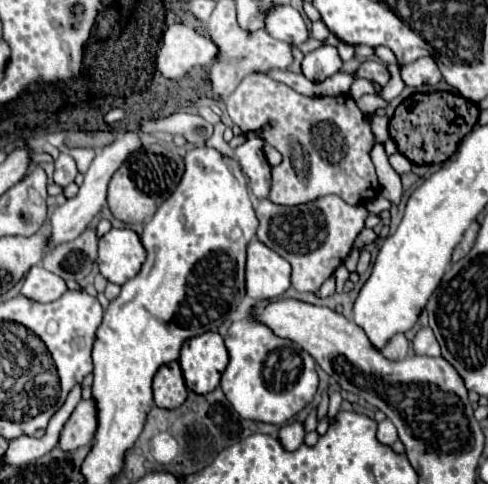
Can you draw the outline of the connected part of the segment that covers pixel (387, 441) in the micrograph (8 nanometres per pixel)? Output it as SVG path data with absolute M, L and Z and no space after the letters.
M385 419L385 421L379 423L379 427L377 427L377 441L379 441L381 445L387 445L387 447L397 441L395 425L393 425L389 419Z

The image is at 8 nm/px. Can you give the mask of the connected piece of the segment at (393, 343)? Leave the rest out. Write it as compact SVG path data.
M395 335L391 341L389 341L389 345L381 351L389 361L401 361L401 359L405 359L407 357L407 353L409 353L409 341L405 339L405 335Z

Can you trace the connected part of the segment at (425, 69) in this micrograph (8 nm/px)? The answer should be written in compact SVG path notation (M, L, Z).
M419 57L417 61L401 67L401 79L409 87L437 85L441 81L441 73L437 69L437 63L431 57Z

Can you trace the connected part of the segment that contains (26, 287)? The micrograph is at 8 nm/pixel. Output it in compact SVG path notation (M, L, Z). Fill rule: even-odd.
M41 265L33 267L23 283L21 293L29 299L35 299L39 303L49 303L59 299L63 293L67 291L67 285L61 277L49 273L47 269L43 269Z

